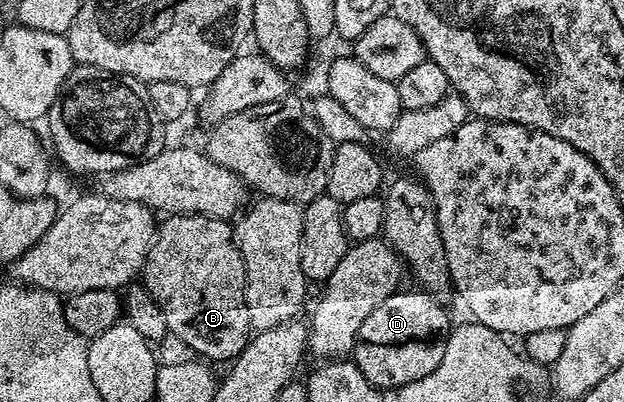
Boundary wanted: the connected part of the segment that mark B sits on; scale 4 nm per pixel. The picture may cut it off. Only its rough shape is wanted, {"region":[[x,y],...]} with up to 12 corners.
{"region":[[158,226],[141,270],[170,336],[208,362],[253,333],[232,226]]}

